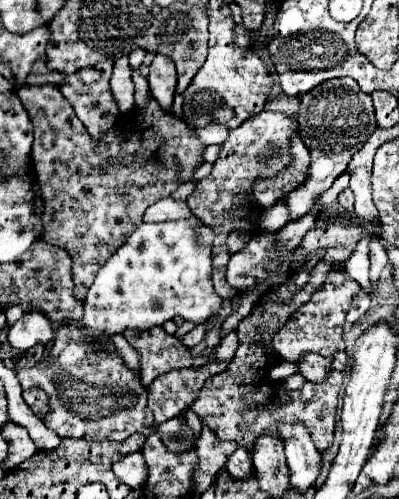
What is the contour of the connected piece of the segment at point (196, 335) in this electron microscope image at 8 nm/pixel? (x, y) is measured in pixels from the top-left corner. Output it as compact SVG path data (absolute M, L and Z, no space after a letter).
M204 324L194 326L194 330L186 334L186 338L182 340L182 344L184 344L184 346L188 346L188 348L194 348L196 344L200 344L200 342L204 340L204 336L206 336L206 328L204 328Z

